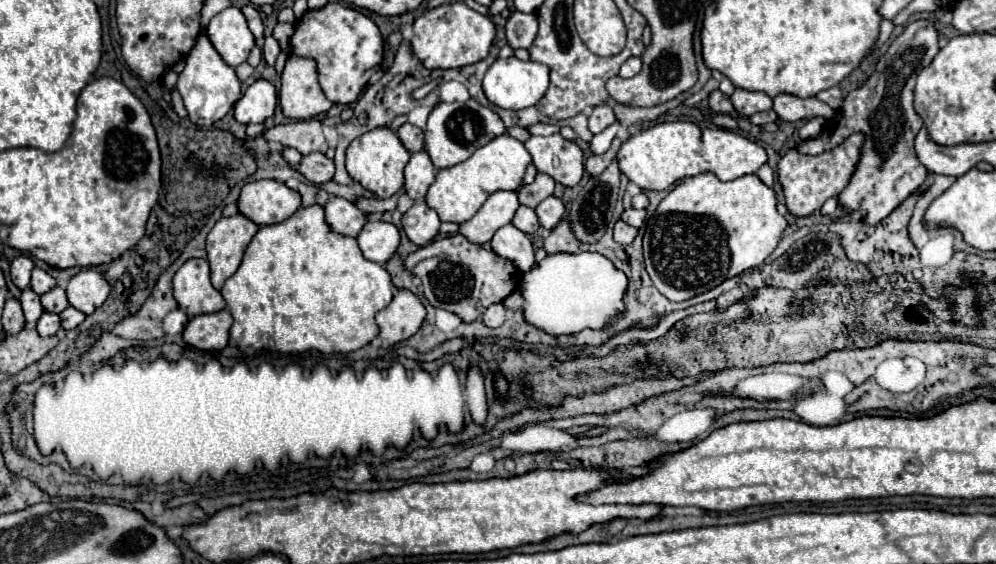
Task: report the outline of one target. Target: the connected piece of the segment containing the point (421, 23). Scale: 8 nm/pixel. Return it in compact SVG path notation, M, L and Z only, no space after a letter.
M464 2L442 4L426 10L412 24L414 36L410 38L410 48L414 56L426 68L462 68L486 58L492 40L496 36L494 22L476 10L470 10Z

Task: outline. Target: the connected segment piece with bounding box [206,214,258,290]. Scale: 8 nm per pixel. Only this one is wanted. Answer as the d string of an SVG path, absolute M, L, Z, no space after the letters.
M246 216L220 218L208 234L206 254L210 264L210 280L216 290L238 270L244 250L258 232L258 226Z

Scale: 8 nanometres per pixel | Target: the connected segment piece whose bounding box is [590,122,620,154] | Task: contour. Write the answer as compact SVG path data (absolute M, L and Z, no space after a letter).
M614 122L614 124L608 126L604 132L596 134L596 136L592 138L592 142L590 142L590 150L592 150L594 154L604 154L604 152L610 148L610 142L612 142L612 138L616 136L616 130L618 130L618 128L620 128L620 124Z

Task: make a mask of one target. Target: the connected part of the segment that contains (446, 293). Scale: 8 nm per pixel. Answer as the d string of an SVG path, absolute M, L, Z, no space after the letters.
M462 234L434 240L404 258L404 266L422 280L426 300L442 310L462 318L462 322L478 320L490 304L510 296L522 280L522 272L506 258L484 246L470 244Z

